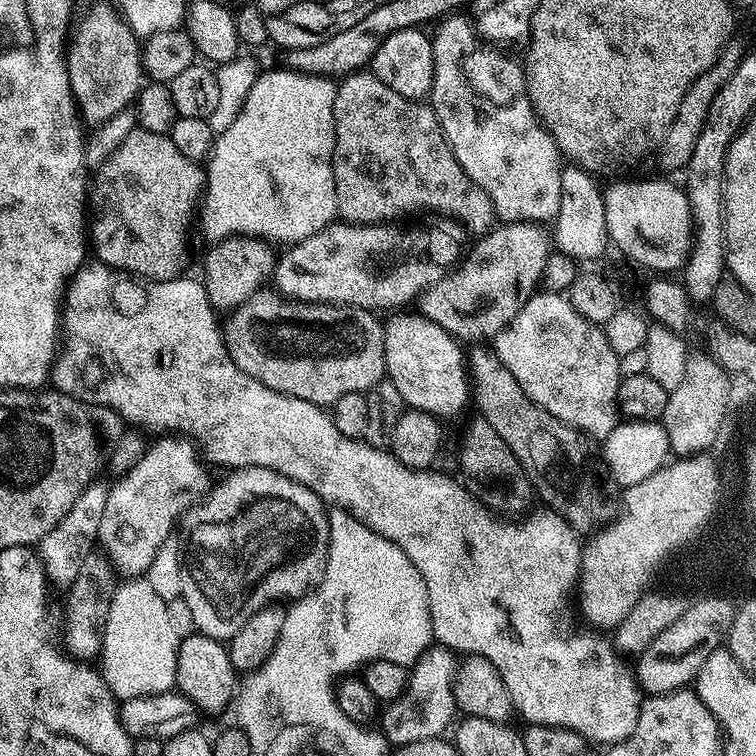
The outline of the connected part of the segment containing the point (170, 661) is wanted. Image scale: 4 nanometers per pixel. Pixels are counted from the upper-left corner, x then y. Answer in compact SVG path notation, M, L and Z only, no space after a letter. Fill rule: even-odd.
M128 578L123 581L124 585L117 590L108 600L108 617L106 618L106 626L104 627L104 645L98 657L98 668L104 677L105 684L108 685L109 693L114 697L117 696L117 701L123 702L133 700L139 696L159 696L162 692L173 691L176 682L176 654L178 651L178 635L176 636L176 628L172 625L172 616L168 613L168 604L162 597L156 593L154 585L148 581L148 578Z

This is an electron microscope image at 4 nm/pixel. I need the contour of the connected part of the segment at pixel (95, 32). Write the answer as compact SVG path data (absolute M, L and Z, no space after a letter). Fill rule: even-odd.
M98 6L90 8L90 12L88 14L88 20L83 24L84 30L78 34L78 46L75 48L71 48L71 54L74 56L72 58L72 72L74 72L74 86L76 86L76 101L77 107L81 114L81 119L85 125L90 124L92 128L96 128L101 124L105 123L108 119L123 111L134 99L135 96L139 93L139 90L142 86L141 80L138 82L140 76L143 75L143 65L142 65L142 52L140 49L139 39L136 40L137 33L131 29L126 20L113 8L113 10L108 6Z

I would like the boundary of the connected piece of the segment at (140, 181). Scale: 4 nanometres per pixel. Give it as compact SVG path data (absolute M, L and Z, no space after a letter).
M139 126L134 127L132 132L126 134L121 145L118 146L108 157L97 167L96 181L90 184L90 248L96 251L95 259L99 263L107 264L108 267L116 269L117 272L127 272L133 277L145 282L159 282L161 280L175 280L181 275L184 268L184 243L188 240L188 223L193 222L192 211L197 211L202 200L202 193L205 191L205 169L197 161L186 158L186 154L178 151L174 146L171 135L163 132L151 132Z

